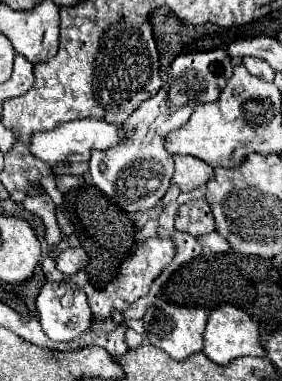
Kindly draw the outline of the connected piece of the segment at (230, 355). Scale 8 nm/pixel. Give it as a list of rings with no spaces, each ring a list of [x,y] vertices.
[[[220,305],[208,315],[202,351],[208,359],[212,359],[214,363],[220,363],[220,365],[226,365],[228,361],[242,357],[242,355],[256,355],[256,357],[266,355],[264,347],[260,345],[260,339],[258,339],[258,325],[252,321],[252,317],[246,311],[242,311],[234,305]]]

